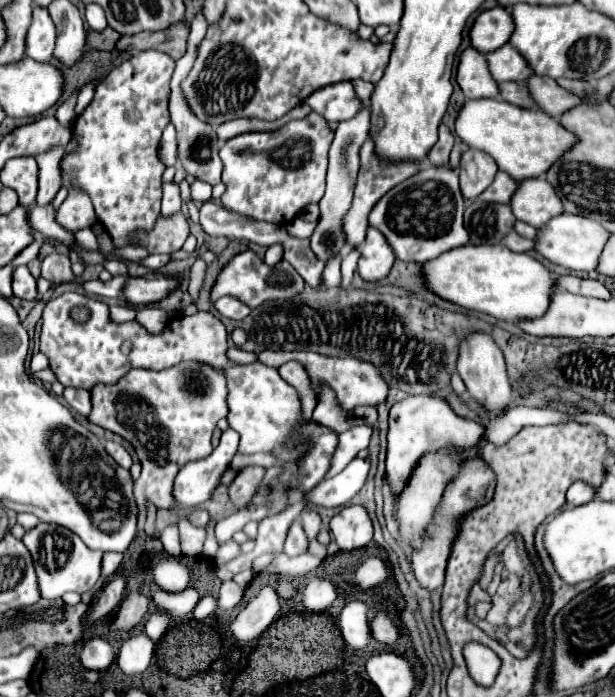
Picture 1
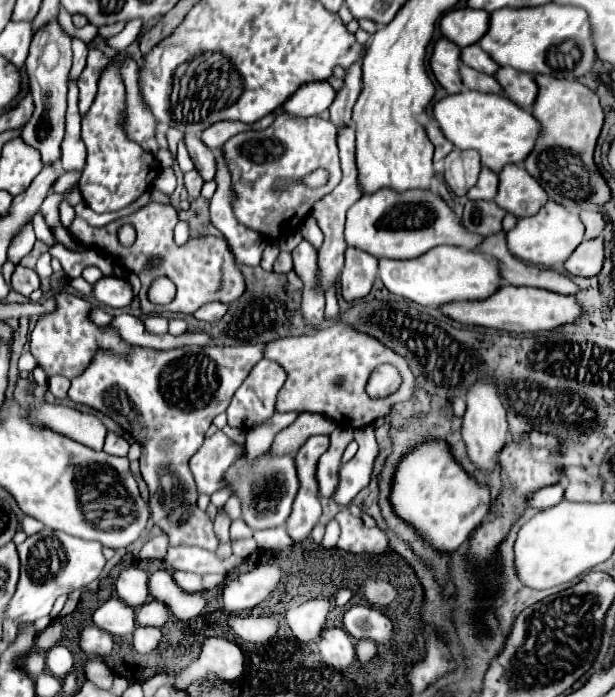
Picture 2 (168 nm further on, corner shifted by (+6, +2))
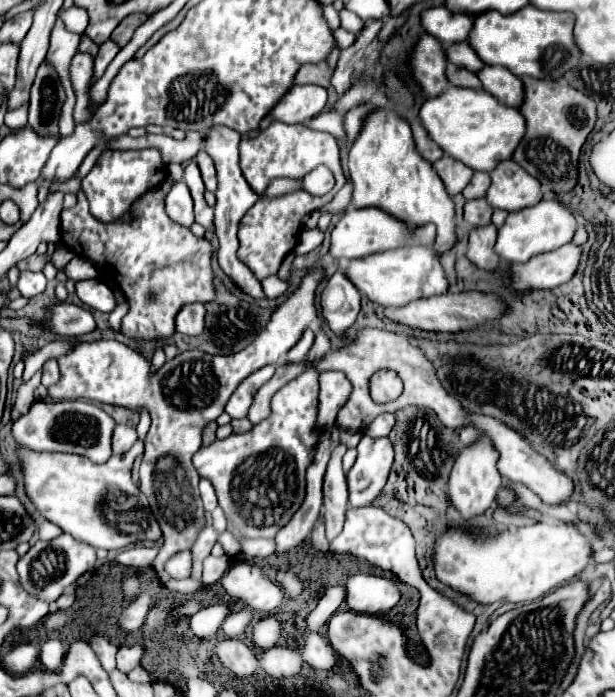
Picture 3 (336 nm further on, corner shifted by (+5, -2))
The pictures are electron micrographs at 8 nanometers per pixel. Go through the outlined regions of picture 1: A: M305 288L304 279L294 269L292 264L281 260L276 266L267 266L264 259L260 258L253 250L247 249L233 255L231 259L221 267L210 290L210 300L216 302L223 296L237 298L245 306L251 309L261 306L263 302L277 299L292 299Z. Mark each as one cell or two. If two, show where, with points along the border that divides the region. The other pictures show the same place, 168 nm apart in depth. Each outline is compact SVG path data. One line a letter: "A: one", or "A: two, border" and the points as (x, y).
A: one

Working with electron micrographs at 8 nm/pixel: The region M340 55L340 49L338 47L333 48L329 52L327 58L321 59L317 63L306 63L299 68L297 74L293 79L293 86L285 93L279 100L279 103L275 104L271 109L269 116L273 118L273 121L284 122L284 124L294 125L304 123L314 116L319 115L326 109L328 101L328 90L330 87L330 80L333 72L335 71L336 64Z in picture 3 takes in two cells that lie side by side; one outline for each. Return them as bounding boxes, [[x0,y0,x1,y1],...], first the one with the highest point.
[[293,47,340,87],[271,84,328,125]]

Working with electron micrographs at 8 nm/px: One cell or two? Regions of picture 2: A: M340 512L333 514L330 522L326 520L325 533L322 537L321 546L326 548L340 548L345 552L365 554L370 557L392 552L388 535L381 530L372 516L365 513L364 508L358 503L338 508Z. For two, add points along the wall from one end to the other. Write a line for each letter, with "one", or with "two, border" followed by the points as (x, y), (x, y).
A: two, border (333, 516), (339, 527), (339, 534), (336, 540), (337, 546)

